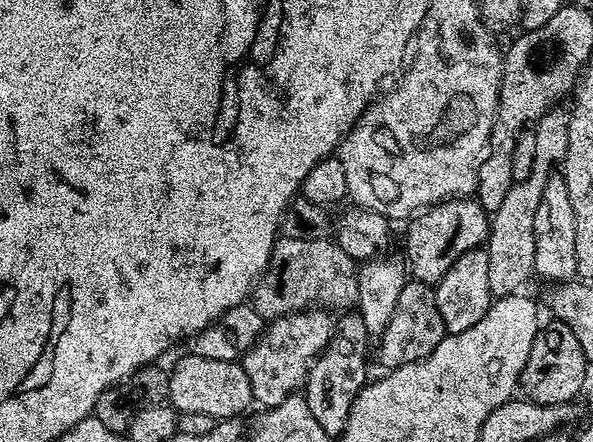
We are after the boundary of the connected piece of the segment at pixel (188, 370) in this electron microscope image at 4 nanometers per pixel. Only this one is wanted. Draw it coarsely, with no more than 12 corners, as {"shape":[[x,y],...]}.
{"shape":[[186,352],[169,369],[178,414],[237,419],[254,404],[237,361]]}

